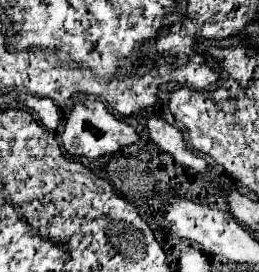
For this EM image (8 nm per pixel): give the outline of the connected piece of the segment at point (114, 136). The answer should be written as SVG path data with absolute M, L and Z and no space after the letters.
M86 98L86 100L76 102L74 110L70 112L70 116L66 120L66 130L62 134L64 150L72 156L84 156L88 160L96 160L104 154L112 154L120 146L128 146L128 144L134 144L138 140L140 140L140 136L132 126L116 120L116 116L110 114L106 110L106 106L94 98Z

